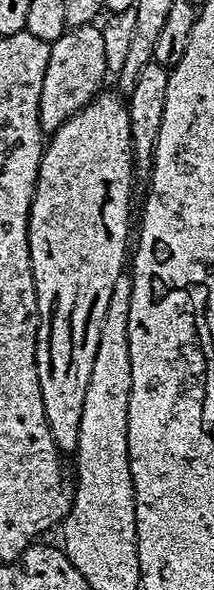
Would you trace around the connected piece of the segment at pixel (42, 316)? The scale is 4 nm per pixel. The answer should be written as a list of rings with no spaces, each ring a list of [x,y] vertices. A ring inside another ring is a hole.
[[[101,91],[100,95],[91,104],[88,104],[82,110],[78,110],[58,131],[51,133],[40,159],[36,193],[32,199],[30,218],[28,219],[30,258],[32,259],[32,273],[34,274],[34,286],[36,287],[38,318],[40,319],[38,334],[36,335],[38,386],[42,390],[42,406],[46,410],[50,434],[57,446],[60,447],[61,453],[64,454],[75,453],[78,446],[78,430],[82,426],[82,402],[86,402],[86,386],[90,386],[90,370],[94,370],[94,354],[98,354],[98,334],[102,334],[102,322],[106,318],[106,306],[110,306],[110,294],[114,294],[114,282],[118,282],[118,278],[125,275],[126,261],[130,256],[128,219],[132,216],[132,180],[134,181],[130,114],[128,113],[125,97],[115,91],[113,91],[114,93],[108,91]]]

